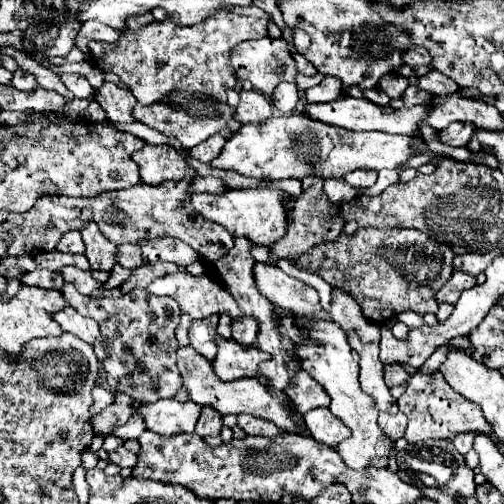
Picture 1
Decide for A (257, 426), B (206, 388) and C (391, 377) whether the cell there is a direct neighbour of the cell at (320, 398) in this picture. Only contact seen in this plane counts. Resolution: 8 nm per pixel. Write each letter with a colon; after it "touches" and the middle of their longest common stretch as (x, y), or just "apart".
A: apart
B: touches (290, 398)
C: apart

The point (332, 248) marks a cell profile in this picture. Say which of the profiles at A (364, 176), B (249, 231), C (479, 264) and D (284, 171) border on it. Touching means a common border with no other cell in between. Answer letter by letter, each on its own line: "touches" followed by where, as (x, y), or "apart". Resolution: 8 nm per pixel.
A: apart
B: apart
C: touches (452, 263)
D: apart

